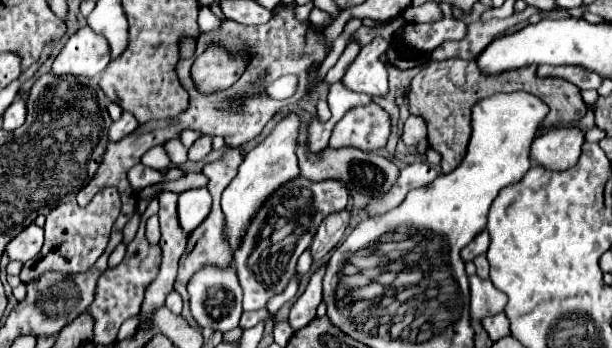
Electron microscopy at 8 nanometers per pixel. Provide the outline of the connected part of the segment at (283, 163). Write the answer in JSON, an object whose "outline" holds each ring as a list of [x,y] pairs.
{"outline":[[[295,115],[281,119],[273,129],[273,133],[245,155],[243,163],[239,165],[239,173],[225,187],[221,197],[221,209],[225,215],[225,241],[233,253],[239,249],[243,235],[247,233],[247,227],[251,225],[255,213],[271,197],[271,193],[275,193],[281,185],[297,179],[299,175],[299,159],[295,155],[297,133],[299,133],[299,121]]]}

